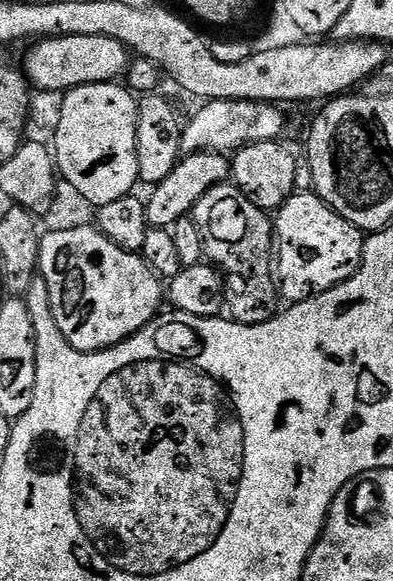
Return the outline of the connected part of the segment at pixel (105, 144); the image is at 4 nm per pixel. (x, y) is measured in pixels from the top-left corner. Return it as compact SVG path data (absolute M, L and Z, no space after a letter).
M101 82L100 84L88 84L75 90L65 91L62 100L62 111L58 114L58 127L54 130L54 144L52 143L52 153L56 163L57 173L61 175L65 182L72 184L72 188L77 188L96 208L104 204L112 204L112 200L120 200L125 194L131 193L135 189L134 185L139 185L140 182L138 177L138 161L136 160L138 102L136 101L135 95L125 85L115 84L113 82Z

